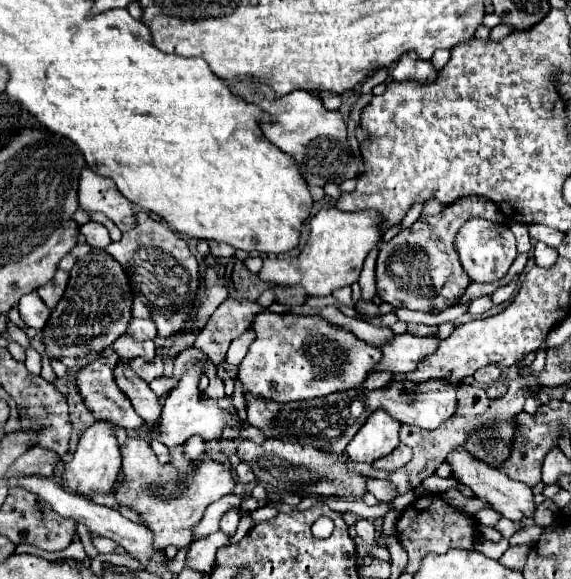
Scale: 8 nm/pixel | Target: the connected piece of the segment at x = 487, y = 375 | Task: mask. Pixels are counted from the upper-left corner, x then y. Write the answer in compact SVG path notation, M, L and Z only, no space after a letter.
M488 365L488 367L482 367L480 371L476 371L474 379L482 385L492 385L492 383L500 381L500 375L502 375L502 371L496 365Z

